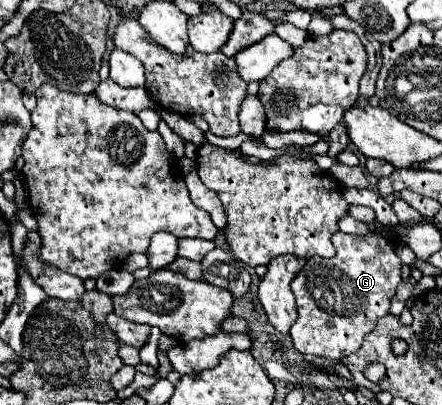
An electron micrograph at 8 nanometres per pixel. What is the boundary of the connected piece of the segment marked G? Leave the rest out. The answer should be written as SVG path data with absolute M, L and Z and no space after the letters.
M336 231L332 245L336 249L332 259L310 259L290 283L298 311L296 323L290 327L290 337L302 355L338 361L358 351L370 327L388 315L390 299L402 281L402 261L396 255L394 241L380 233L358 237Z

